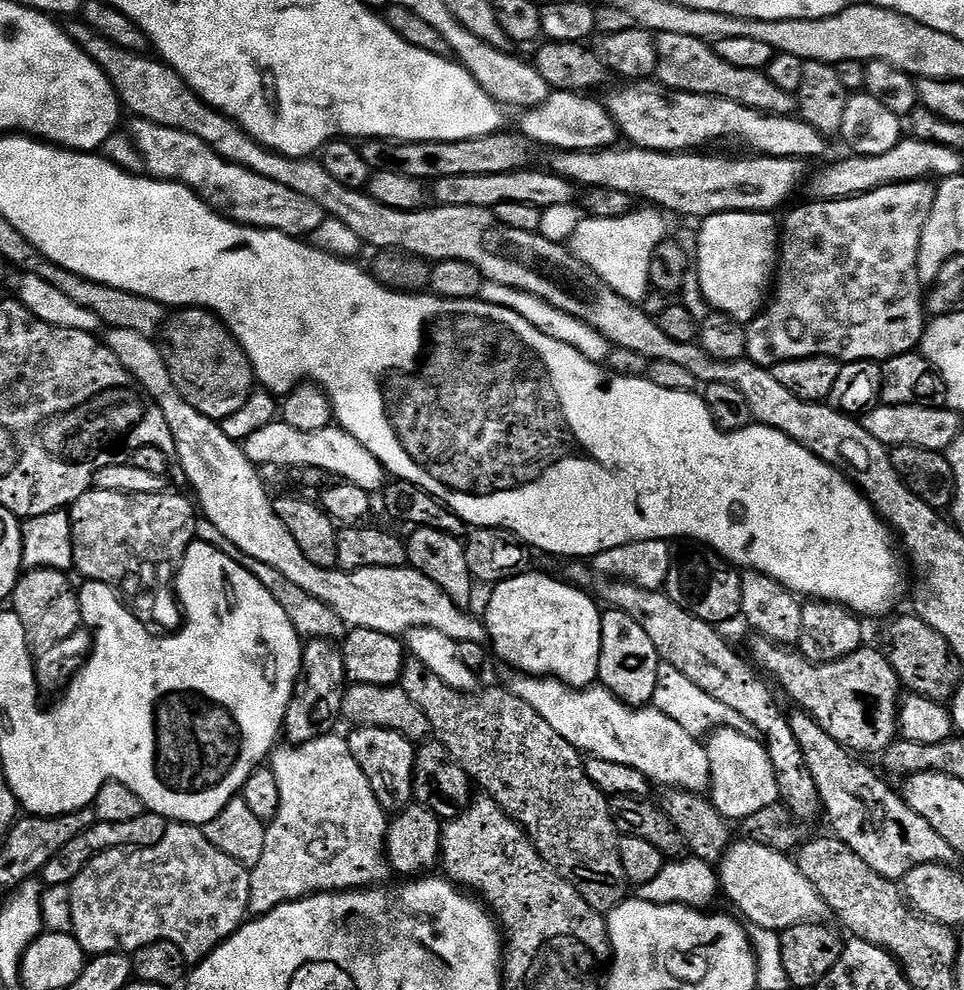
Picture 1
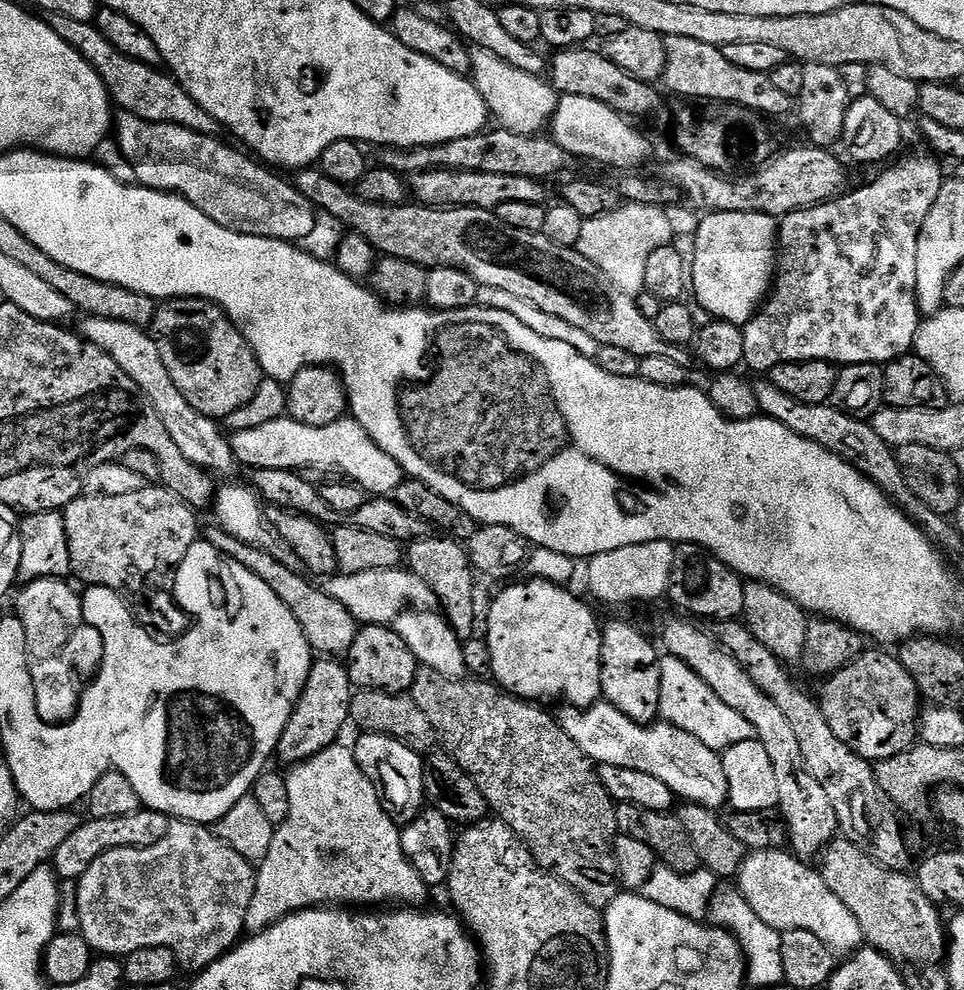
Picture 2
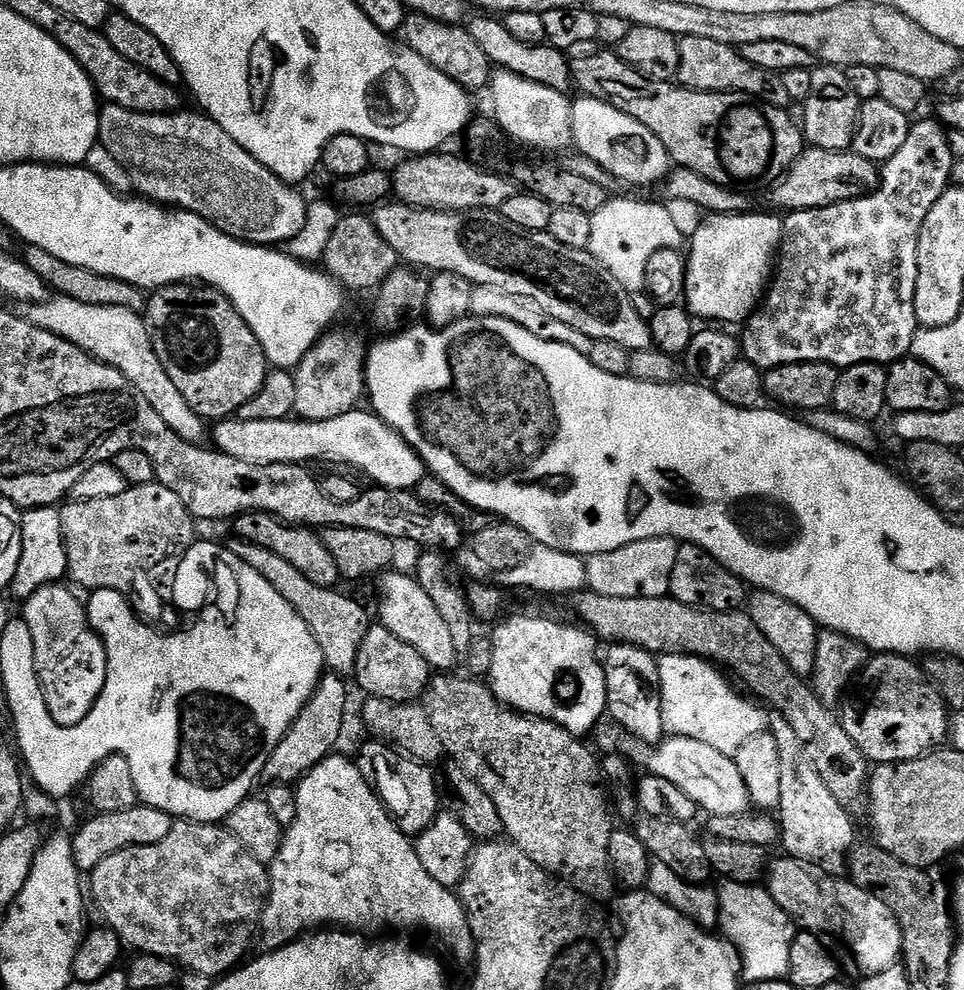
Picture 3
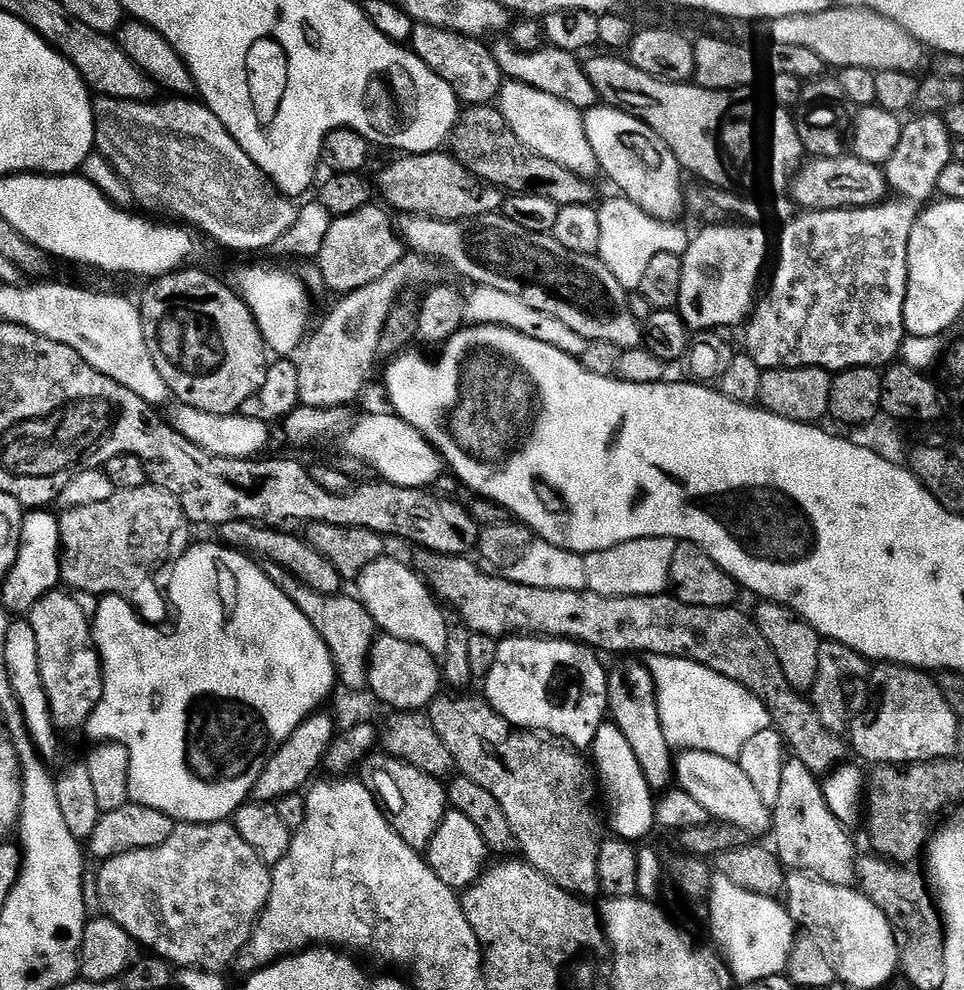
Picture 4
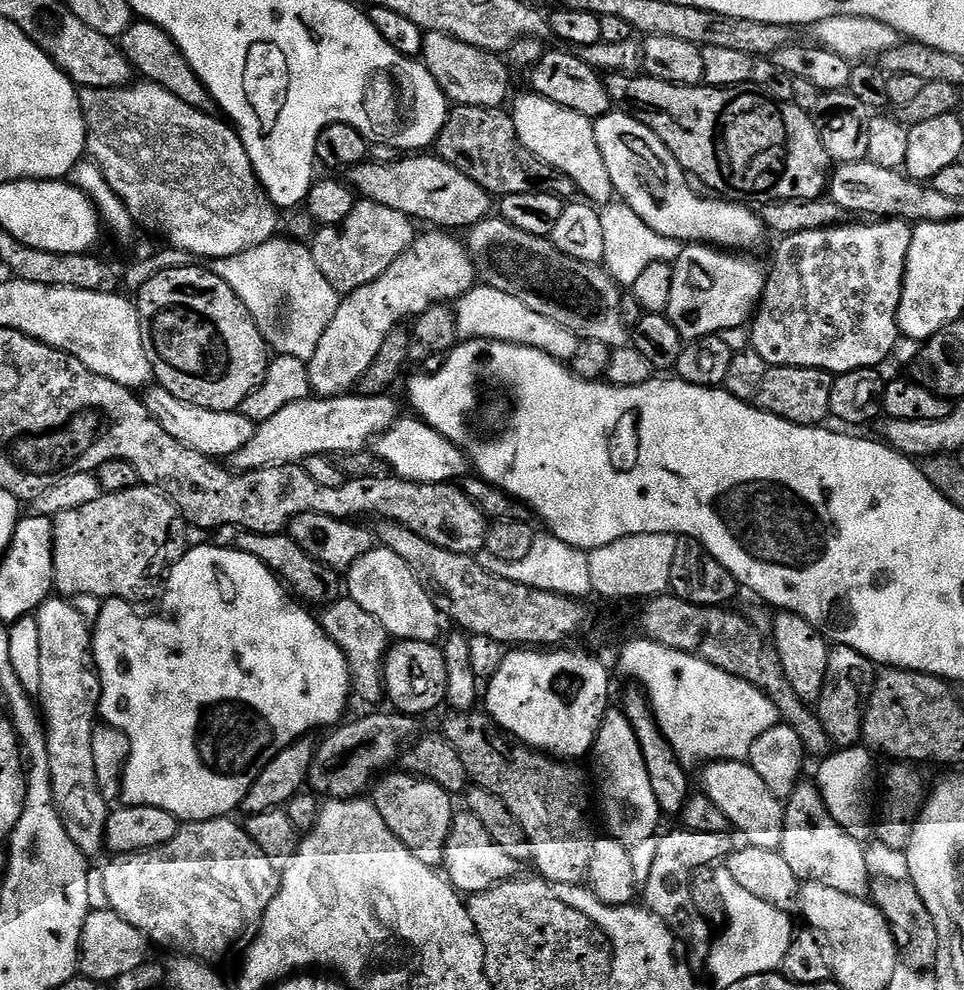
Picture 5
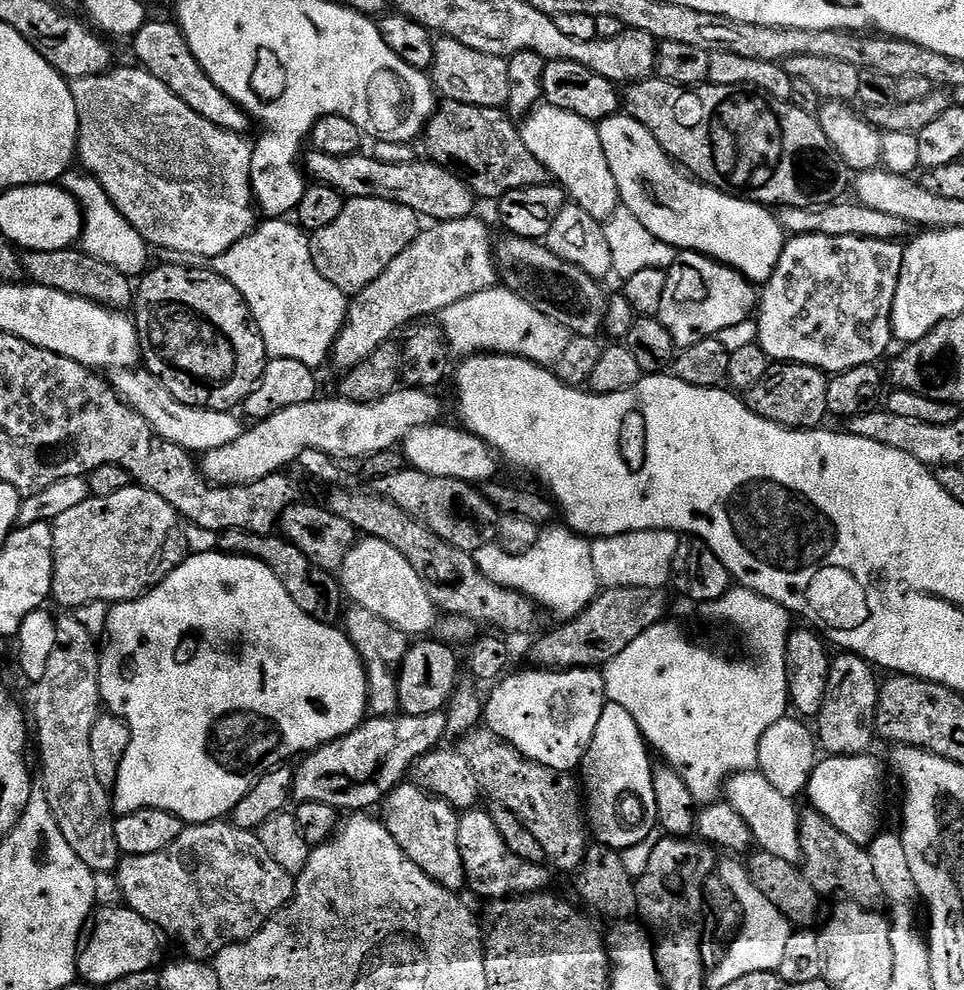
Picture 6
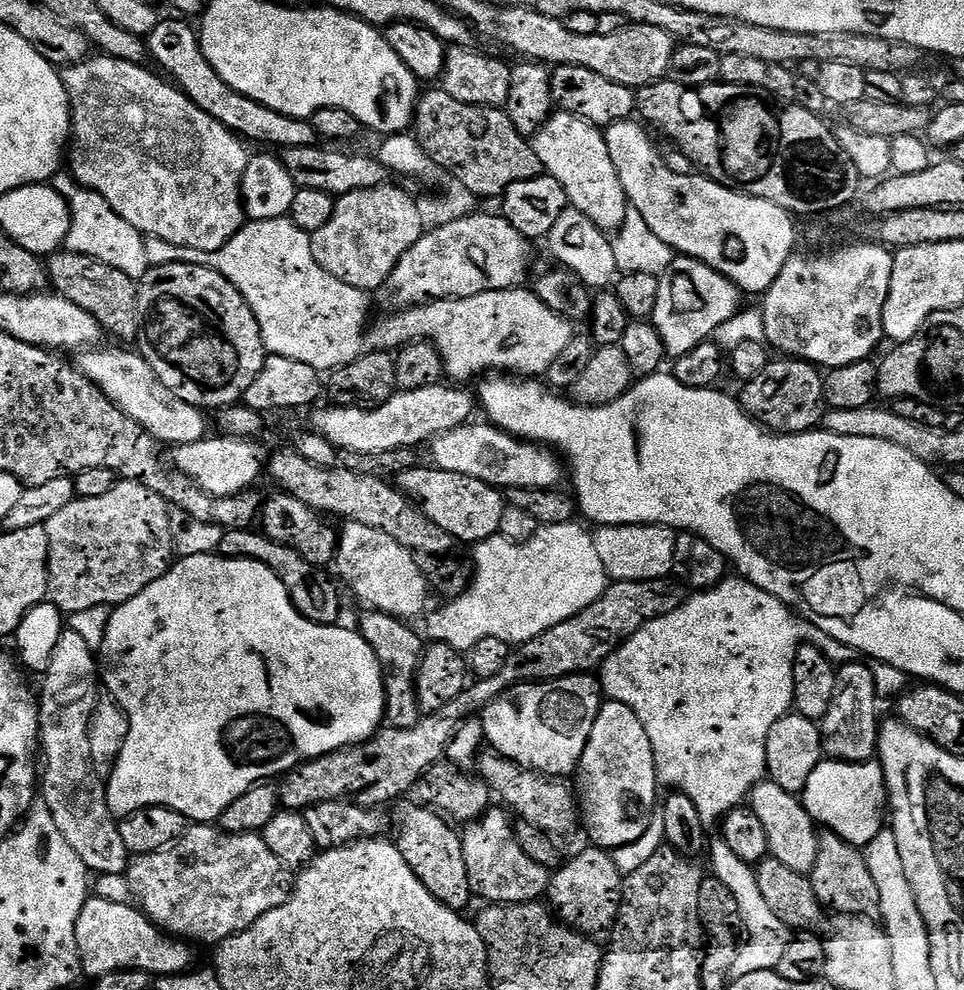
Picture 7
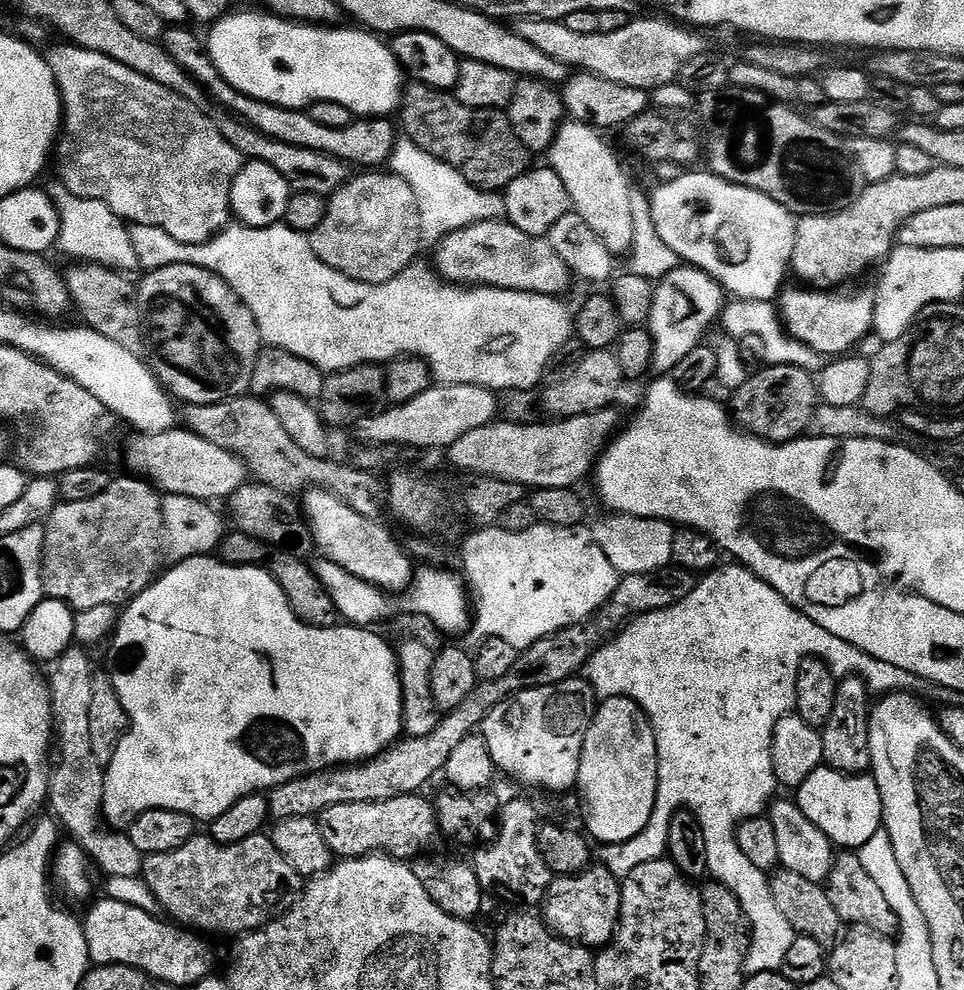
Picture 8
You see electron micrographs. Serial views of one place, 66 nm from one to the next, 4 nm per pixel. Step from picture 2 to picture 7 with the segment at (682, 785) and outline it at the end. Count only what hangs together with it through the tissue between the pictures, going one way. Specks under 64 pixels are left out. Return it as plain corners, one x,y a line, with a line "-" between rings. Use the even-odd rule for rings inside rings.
761,782
752,790
750,807
762,826
766,826
766,838
771,859
782,862
782,866
790,866
790,870
811,873
818,862
818,825
806,809
799,795
782,790
782,786
771,782

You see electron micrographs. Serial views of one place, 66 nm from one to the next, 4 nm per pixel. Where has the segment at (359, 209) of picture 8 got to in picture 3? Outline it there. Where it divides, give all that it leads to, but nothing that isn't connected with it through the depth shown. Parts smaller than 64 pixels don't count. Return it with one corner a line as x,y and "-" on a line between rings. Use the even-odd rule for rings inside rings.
348,214
345,220
336,224
336,229
327,233
324,242
322,268
341,288
360,292
363,288
375,290
398,266
394,250
376,232
371,219
364,214

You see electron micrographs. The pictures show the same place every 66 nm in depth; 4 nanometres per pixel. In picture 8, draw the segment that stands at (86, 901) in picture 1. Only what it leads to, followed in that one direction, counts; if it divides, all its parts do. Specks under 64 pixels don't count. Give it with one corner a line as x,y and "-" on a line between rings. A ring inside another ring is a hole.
197,834
186,846
178,846
178,850
170,850
166,854
145,856
142,879
154,894
159,907
171,917
177,925
200,934
208,932
236,932
247,934
263,928
272,920
285,916
300,899
306,884
305,881
278,854
271,835
261,834
246,838
246,842
219,844
207,834

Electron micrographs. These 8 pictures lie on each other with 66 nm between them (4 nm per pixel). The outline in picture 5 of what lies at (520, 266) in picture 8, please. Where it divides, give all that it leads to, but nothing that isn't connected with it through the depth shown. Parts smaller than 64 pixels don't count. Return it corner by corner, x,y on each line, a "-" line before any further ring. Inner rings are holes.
428,230
425,234
417,235
410,247
396,259
394,266
386,270
374,282
362,286
358,290
347,293
341,299
338,310
326,326
326,334
322,334
322,342
318,342
318,350
314,350
314,358
308,361
310,386
317,397
342,396
351,393
359,385
360,380
370,370
370,362
378,358
378,350
382,350
382,342
394,329
405,322
415,321
416,317
430,310
436,304
448,304
465,296
477,283
478,273
472,255
468,253
468,245
459,235
448,230

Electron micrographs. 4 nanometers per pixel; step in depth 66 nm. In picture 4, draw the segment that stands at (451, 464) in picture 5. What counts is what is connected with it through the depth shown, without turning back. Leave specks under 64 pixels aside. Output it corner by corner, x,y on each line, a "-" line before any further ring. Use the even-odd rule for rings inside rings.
387,415
364,416
356,425
353,423
343,433
343,436
345,435
343,451
361,460
371,471
373,468
380,475
377,477
381,481
397,484
403,488
427,489
435,485
437,478
446,468
439,452
432,447
432,443
426,437
418,434
418,430
414,430
401,416

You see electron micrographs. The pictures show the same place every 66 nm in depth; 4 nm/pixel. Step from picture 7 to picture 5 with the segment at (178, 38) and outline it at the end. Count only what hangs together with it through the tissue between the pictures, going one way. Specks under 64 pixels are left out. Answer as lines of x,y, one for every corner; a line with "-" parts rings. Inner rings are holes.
137,19
128,27
126,34
119,36
118,43
124,51
124,57
132,63
133,69
139,75
140,72
144,75
141,77
147,83
162,86
162,90
174,94
174,98
186,102
186,106
200,112
208,112
213,107
212,95
208,93
198,74
194,74
190,62
184,57
182,50
178,50
174,38
170,38
166,30
148,20

